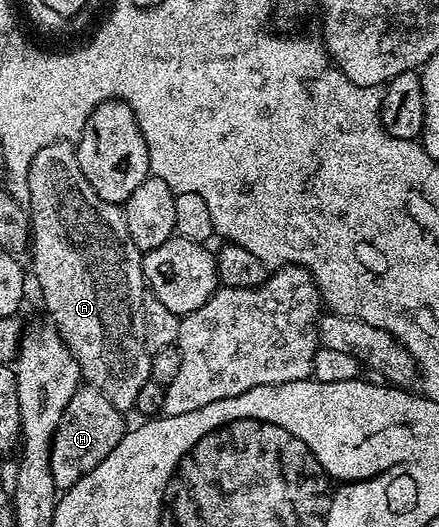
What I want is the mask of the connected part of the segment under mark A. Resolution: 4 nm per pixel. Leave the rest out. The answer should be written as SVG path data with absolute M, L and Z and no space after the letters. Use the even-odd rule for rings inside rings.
M70 142L50 143L41 148L37 157L33 157L33 161L29 165L25 186L27 186L28 199L26 199L26 202L29 204L29 214L31 216L31 238L29 240L31 267L35 270L35 279L39 282L39 291L43 294L43 303L47 306L48 313L51 314L50 322L59 331L64 342L67 343L67 347L76 359L77 365L80 366L82 378L90 386L97 388L120 413L127 413L127 410L130 412L137 401L137 393L141 393L141 385L147 383L147 380L151 378L151 355L145 345L145 333L141 321L145 294L144 252L139 251L137 245L133 245L133 237L129 237L129 229L125 225L122 206L109 201L101 201L101 197L97 197L93 185L89 185L89 181L85 181L85 173L81 173L81 165L75 156L75 147Z

